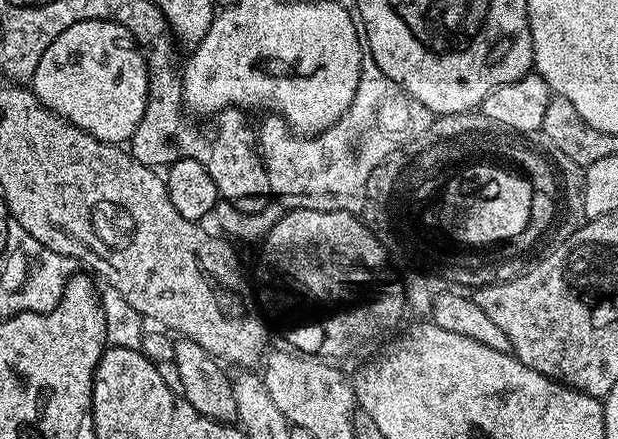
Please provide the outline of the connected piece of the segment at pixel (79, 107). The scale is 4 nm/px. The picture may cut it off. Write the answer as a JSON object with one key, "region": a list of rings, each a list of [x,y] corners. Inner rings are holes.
{"region":[[[83,17],[62,28],[53,45],[45,49],[34,77],[29,80],[29,86],[49,110],[77,125],[77,129],[103,143],[123,145],[131,140],[145,113],[149,93],[147,60],[135,38],[122,25],[112,23],[109,19]]]}

